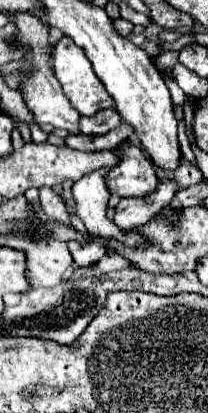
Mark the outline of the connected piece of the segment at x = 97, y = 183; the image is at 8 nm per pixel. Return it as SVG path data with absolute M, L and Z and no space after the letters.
M98 168L94 172L84 174L72 186L72 198L76 202L76 214L86 224L88 232L96 238L104 240L118 240L128 248L144 246L144 238L138 232L122 232L112 220L106 218L104 206L108 206L108 190L104 186L106 168Z

